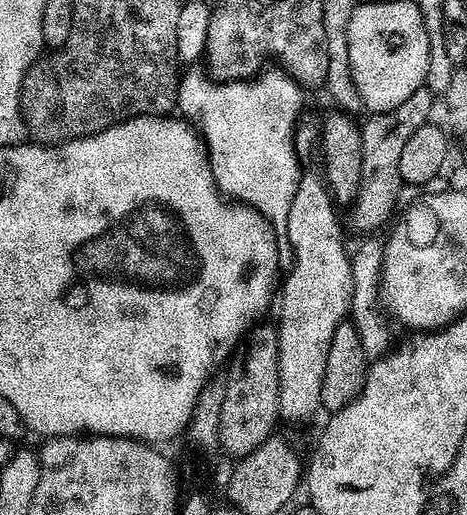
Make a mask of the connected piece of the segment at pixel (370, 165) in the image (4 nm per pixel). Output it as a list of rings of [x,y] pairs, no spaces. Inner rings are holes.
[[[425,87],[413,91],[401,107],[393,107],[393,111],[371,113],[368,121],[362,122],[363,133],[363,176],[360,179],[360,189],[350,206],[351,225],[359,233],[371,233],[379,229],[387,220],[392,220],[391,212],[399,201],[399,188],[404,188],[401,179],[401,151],[405,143],[409,143],[409,135],[417,127],[428,124],[431,117],[431,101],[433,94]]]

